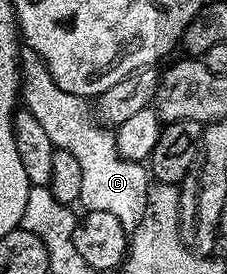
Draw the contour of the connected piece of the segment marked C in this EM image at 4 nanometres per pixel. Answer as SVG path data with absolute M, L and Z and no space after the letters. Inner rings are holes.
M26 49L21 52L22 85L20 99L28 110L40 121L40 125L48 133L52 145L64 153L72 153L80 165L82 179L78 203L86 211L103 211L120 217L127 228L140 225L148 207L148 193L152 186L151 176L143 164L128 161L120 157L120 149L116 149L115 132L103 125L85 98L72 93L64 93L56 81L52 81L52 73L48 73L46 62L36 52Z

